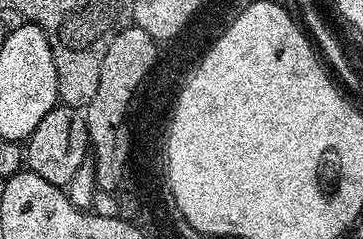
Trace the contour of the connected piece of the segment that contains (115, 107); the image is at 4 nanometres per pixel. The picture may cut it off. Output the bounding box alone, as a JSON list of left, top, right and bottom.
[84,31,154,193]

